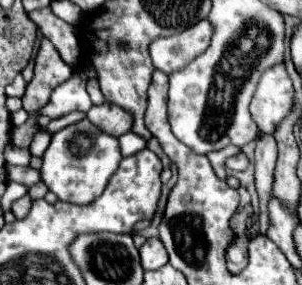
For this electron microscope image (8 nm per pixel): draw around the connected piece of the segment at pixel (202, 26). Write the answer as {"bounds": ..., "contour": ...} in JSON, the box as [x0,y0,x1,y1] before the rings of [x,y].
{"bounds":[149,20,211,74],"contour":[[[201,20],[199,24],[183,30],[181,34],[175,34],[171,38],[157,38],[149,52],[153,58],[153,64],[157,70],[165,74],[179,72],[179,68],[185,68],[195,56],[207,50],[207,44],[211,40],[211,24],[207,20]]]}

